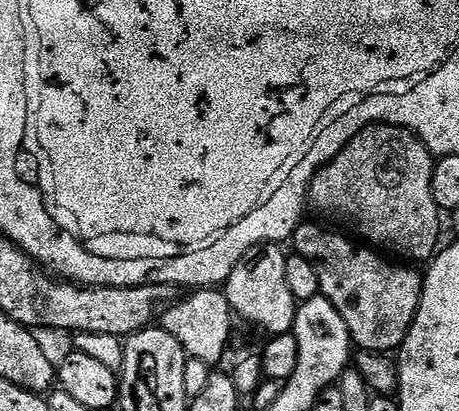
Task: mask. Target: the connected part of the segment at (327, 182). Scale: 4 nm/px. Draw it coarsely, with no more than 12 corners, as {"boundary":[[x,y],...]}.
{"boundary":[[353,135],[307,188],[368,246],[427,263],[441,211],[423,140]]}

